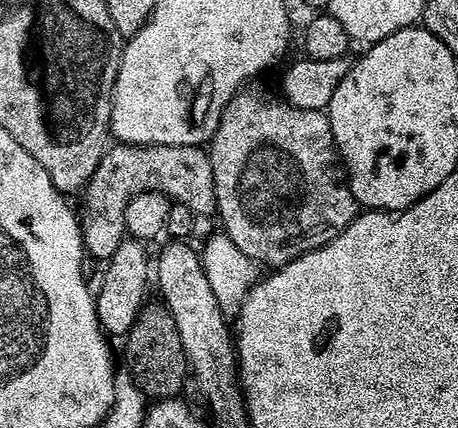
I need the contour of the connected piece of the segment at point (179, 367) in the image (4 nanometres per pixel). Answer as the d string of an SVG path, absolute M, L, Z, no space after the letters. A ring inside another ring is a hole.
M147 302L140 310L131 325L131 329L124 338L126 351L132 359L131 372L135 375L142 391L152 399L164 400L177 396L187 378L188 368L181 346L181 337L178 335L177 325L170 315L167 306L159 302Z

